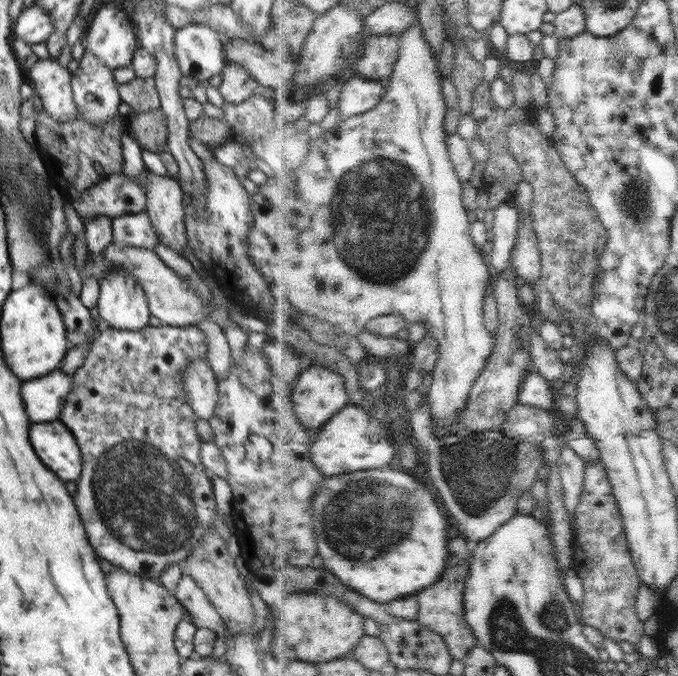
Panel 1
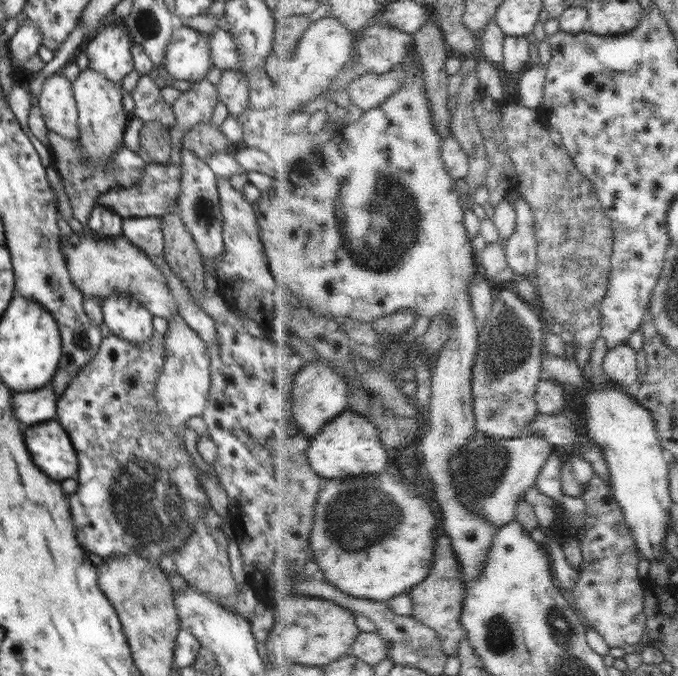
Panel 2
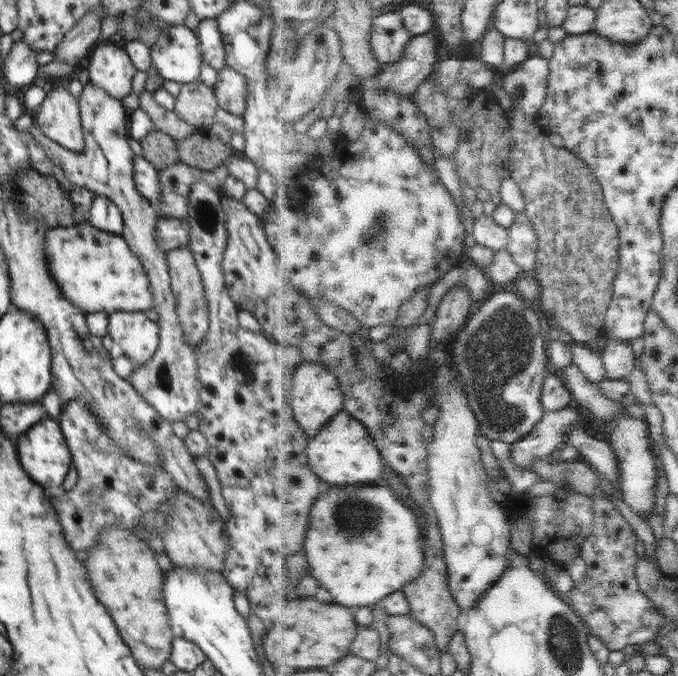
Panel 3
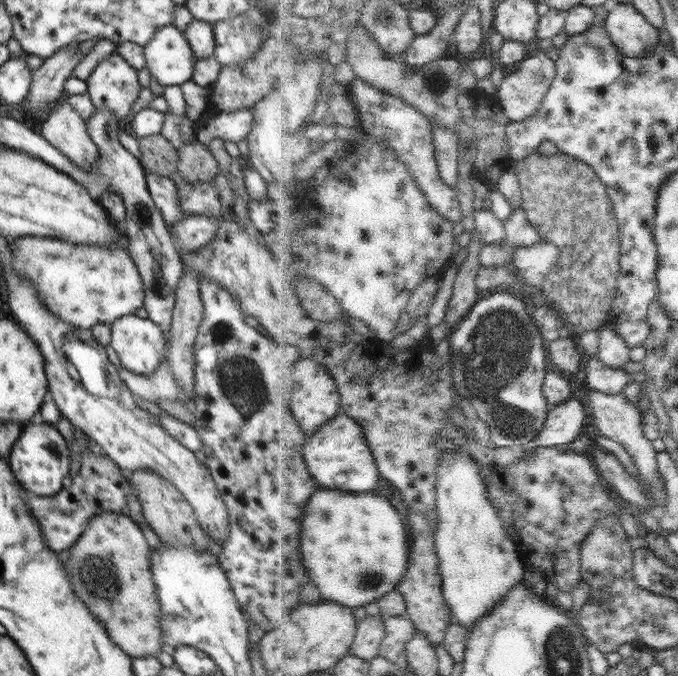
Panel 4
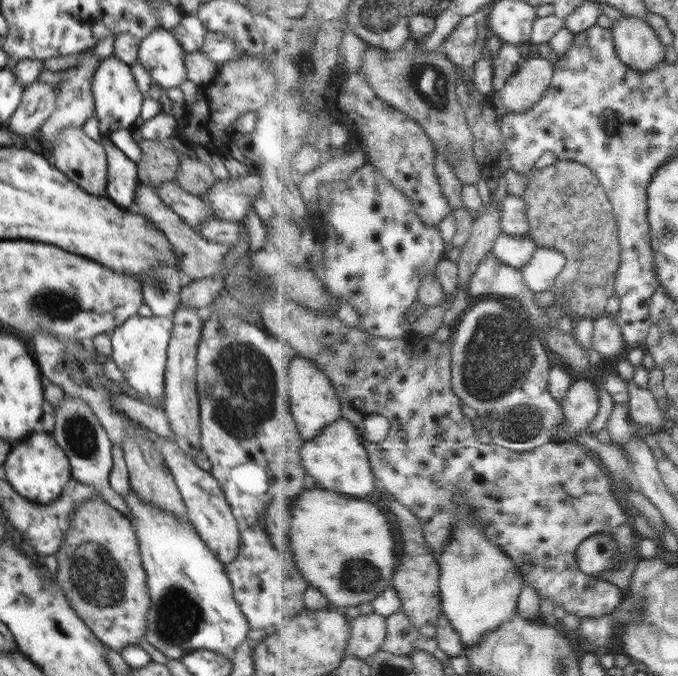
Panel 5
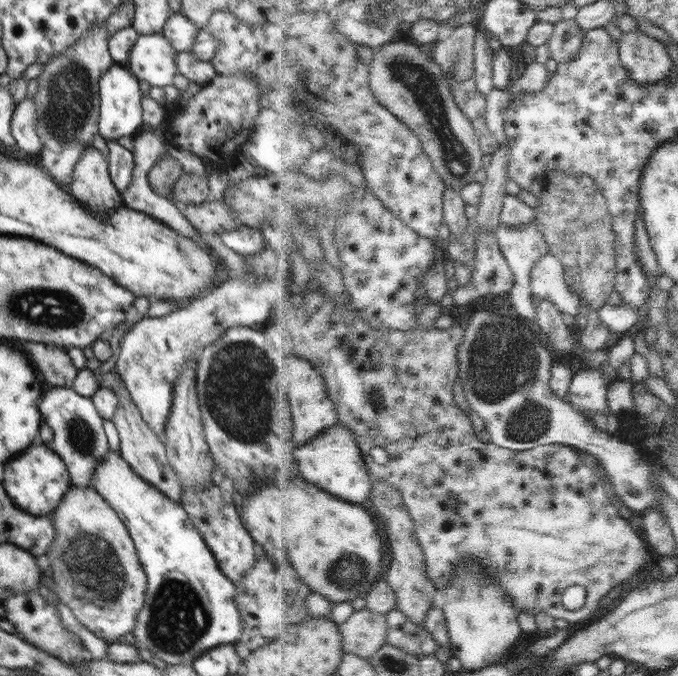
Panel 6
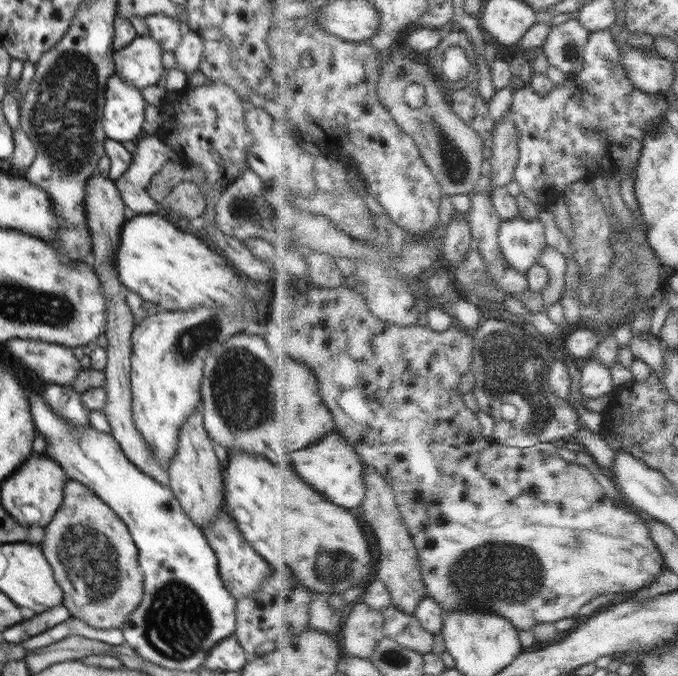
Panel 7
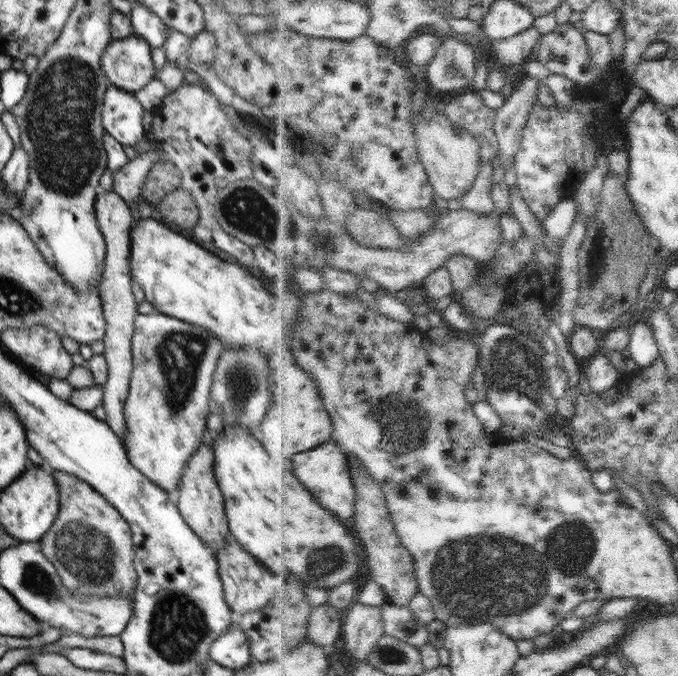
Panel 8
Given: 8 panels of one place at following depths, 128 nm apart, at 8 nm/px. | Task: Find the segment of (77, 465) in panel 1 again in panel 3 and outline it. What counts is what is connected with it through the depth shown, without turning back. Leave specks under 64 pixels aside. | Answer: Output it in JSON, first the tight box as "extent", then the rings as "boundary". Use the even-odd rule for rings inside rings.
{"extent":[16,418,73,488],"boundary":[[[42,418],[16,439],[20,465],[25,473],[40,486],[50,488],[60,486],[73,464],[71,450],[65,436],[54,419]]]}

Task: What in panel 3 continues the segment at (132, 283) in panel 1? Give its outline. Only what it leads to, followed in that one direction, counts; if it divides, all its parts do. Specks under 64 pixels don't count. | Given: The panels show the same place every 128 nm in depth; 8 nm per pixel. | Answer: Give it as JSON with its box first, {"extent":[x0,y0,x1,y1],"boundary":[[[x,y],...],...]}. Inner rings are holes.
{"extent":[108,311,159,367],"boundary":[[[144,311],[108,315],[108,335],[136,367],[147,364],[159,346],[159,326]]]}

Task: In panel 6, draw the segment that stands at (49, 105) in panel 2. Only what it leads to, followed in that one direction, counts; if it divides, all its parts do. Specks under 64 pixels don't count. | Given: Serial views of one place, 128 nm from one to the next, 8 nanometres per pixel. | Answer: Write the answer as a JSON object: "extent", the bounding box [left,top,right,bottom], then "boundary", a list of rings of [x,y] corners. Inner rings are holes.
{"extent":[70,146,121,218],"boundary":[[[93,146],[76,163],[70,193],[97,218],[108,218],[121,204],[121,194],[111,181],[107,157]]]}

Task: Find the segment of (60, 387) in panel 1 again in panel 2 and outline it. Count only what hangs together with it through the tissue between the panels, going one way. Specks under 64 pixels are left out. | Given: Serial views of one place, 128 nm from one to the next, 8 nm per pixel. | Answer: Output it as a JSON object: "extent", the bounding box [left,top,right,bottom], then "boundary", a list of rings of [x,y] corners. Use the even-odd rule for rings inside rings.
{"extent":[11,383,58,429],"boundary":[[[50,383],[38,391],[14,393],[11,407],[16,420],[25,429],[50,419],[56,420],[58,399]]]}

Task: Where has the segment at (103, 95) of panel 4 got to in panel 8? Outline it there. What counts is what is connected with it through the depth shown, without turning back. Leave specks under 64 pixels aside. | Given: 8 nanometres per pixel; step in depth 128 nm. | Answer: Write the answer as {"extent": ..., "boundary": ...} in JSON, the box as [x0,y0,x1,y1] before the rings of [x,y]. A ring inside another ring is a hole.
{"extent":[101,85,145,147],"boundary":[[[109,85],[101,108],[103,130],[121,145],[133,147],[145,138],[143,126],[145,111],[134,97],[134,92]]]}

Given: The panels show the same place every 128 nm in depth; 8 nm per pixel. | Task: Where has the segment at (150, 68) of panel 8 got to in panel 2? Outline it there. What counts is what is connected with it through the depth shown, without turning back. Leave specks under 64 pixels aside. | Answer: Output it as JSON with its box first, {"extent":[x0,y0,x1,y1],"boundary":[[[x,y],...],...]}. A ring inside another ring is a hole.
{"extent":[163,24,213,81],"boundary":[[[177,24],[166,45],[163,65],[174,80],[202,81],[213,67],[209,33]]]}

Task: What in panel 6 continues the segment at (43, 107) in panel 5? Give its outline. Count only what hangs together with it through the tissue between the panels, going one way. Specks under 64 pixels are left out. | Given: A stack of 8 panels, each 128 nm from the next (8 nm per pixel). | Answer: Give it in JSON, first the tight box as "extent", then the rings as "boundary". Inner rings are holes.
{"extent":[10,98,42,157],"boundary":[[[25,98],[16,104],[10,122],[10,130],[15,138],[15,145],[22,154],[32,157],[38,155],[42,148],[42,141],[36,133],[36,105],[34,98]]]}

